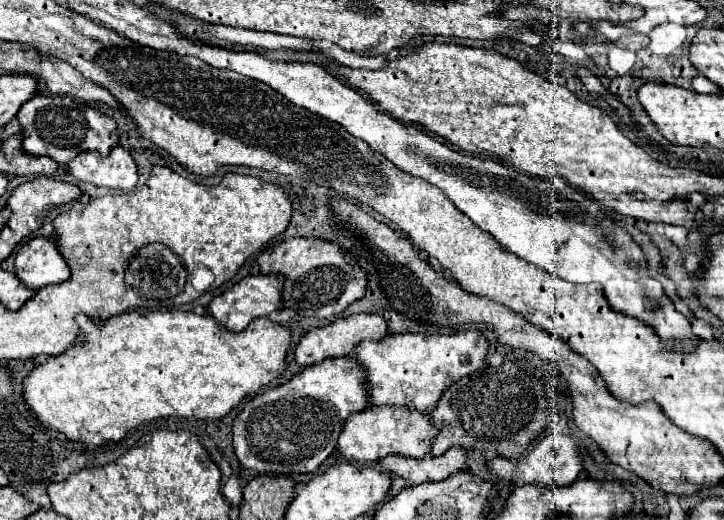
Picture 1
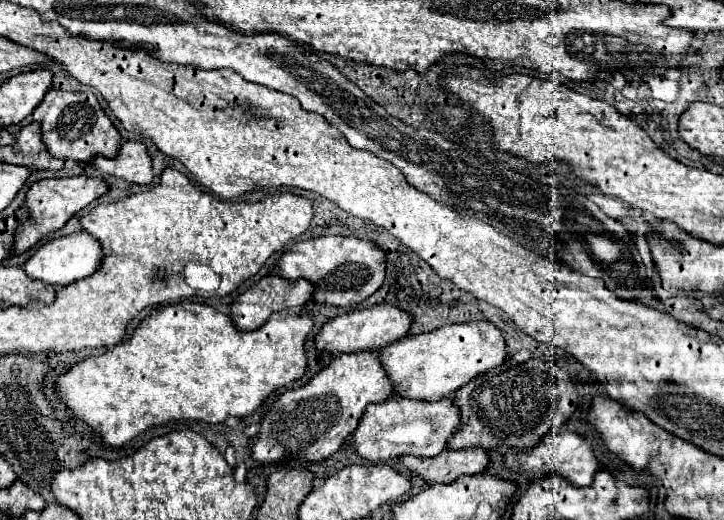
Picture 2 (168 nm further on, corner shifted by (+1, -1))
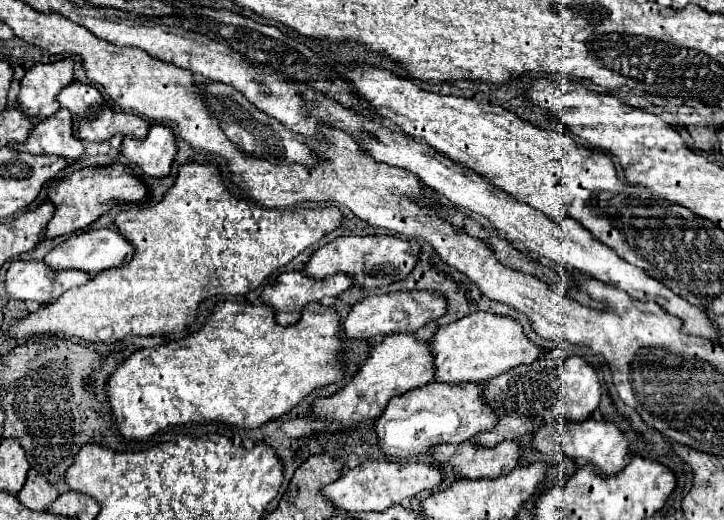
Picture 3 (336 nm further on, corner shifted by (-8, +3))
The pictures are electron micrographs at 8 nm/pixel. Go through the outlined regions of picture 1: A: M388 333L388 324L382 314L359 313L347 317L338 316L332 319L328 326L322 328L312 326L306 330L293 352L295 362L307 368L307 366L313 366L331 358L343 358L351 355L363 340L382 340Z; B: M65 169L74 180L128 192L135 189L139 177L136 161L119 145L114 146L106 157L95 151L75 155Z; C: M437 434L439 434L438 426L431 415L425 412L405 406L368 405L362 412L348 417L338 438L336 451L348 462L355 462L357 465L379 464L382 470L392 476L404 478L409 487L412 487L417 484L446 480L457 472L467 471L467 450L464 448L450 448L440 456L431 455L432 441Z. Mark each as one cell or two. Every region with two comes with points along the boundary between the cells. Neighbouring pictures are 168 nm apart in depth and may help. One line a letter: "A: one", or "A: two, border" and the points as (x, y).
A: one
B: one
C: two, border (430, 453), (422, 457), (410, 457), (401, 454), (385, 455), (378, 463)

